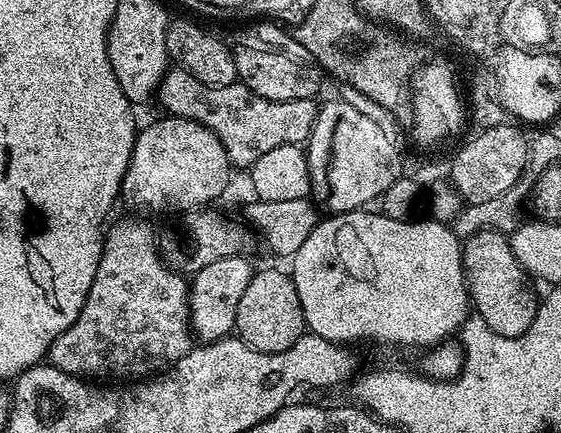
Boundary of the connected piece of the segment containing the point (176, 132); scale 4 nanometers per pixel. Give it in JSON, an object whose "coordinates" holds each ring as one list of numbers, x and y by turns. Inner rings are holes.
{"coordinates":[[160,116,157,122,152,122,148,127,141,129,136,136,136,143,132,149,130,156,130,164,126,168,126,176,124,177,124,185,122,187,123,201,128,201,130,205,137,206,137,211,148,212,144,210,180,210,179,212,187,212,190,210,198,210,207,207,224,189,228,186,228,170,230,171,230,163,226,156,226,148,222,148,222,140,218,140,218,136,214,136,214,132,210,132,210,128,206,128,202,124,192,122,188,118,174,118,171,116]]}

